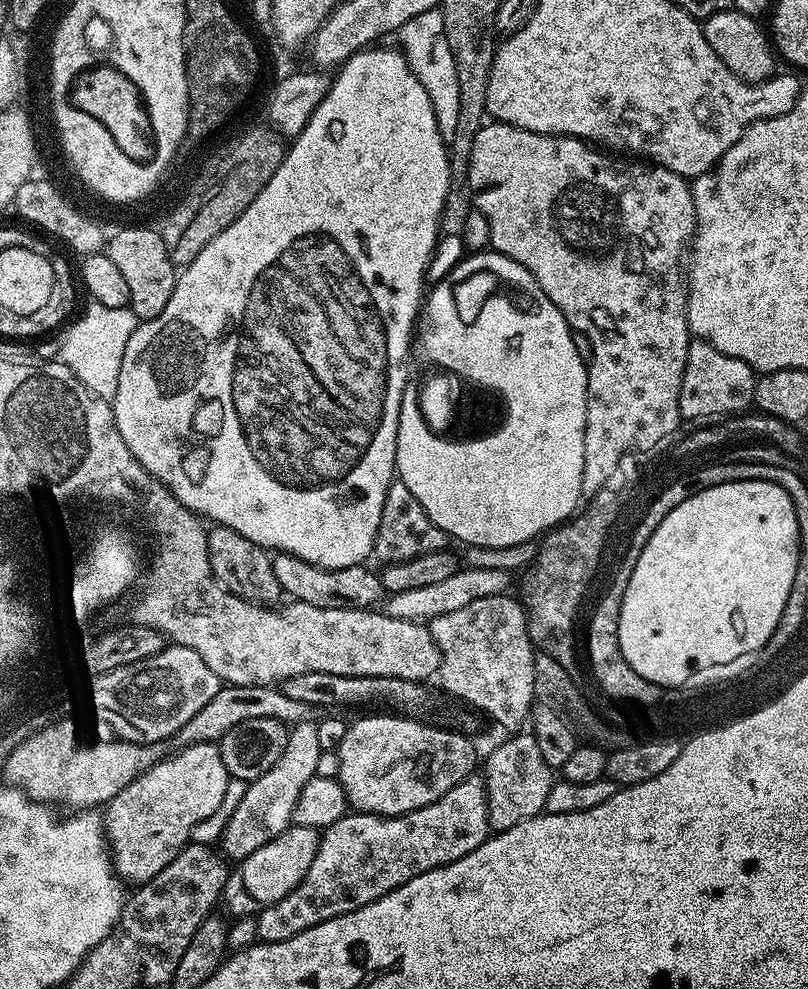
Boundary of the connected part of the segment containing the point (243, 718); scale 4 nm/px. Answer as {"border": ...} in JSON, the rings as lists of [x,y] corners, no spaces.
{"border":[[[229,684],[221,687],[214,698],[198,712],[190,722],[176,732],[170,744],[173,749],[181,750],[192,744],[214,744],[219,742],[224,735],[234,726],[246,722],[250,718],[274,718],[289,726],[300,724],[304,720],[312,720],[314,709],[306,702],[294,702],[294,698],[286,698],[286,694],[279,687],[259,684],[258,686],[242,686],[241,684]]]}

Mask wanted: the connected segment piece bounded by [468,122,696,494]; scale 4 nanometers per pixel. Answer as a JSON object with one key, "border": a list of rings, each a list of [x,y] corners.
{"border":[[[488,122],[478,130],[478,138],[474,138],[474,150],[470,154],[468,167],[468,185],[472,191],[473,209],[486,214],[490,222],[491,247],[504,256],[514,258],[514,262],[526,266],[538,286],[542,286],[546,298],[550,298],[550,302],[558,306],[569,328],[573,332],[584,332],[586,338],[590,338],[592,358],[587,361],[588,435],[584,485],[587,485],[591,494],[595,494],[603,488],[610,474],[615,473],[612,464],[616,464],[616,456],[620,456],[620,452],[624,452],[624,448],[628,448],[628,444],[632,444],[632,440],[636,440],[640,432],[644,432],[644,444],[648,444],[648,432],[656,432],[656,436],[660,436],[660,432],[667,432],[671,437],[677,431],[676,427],[682,424],[680,391],[690,343],[686,249],[696,235],[696,203],[689,181],[674,174],[674,170],[666,170],[660,164],[645,162],[640,158],[617,158],[587,140],[579,140],[577,136],[547,136],[513,124]]]}

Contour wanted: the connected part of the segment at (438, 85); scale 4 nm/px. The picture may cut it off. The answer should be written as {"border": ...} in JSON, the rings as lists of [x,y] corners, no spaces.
{"border":[[[433,10],[418,14],[418,18],[410,18],[410,22],[400,27],[398,39],[410,70],[414,70],[418,82],[426,86],[426,94],[430,94],[430,106],[434,106],[434,118],[442,138],[445,142],[451,142],[458,123],[458,70],[454,66],[454,54],[450,54],[450,42],[446,42],[442,14],[439,10]]]}

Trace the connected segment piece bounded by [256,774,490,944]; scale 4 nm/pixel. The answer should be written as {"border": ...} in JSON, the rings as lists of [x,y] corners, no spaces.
{"border":[[[476,774],[458,782],[454,790],[446,790],[446,794],[438,798],[438,802],[430,802],[430,806],[422,806],[422,810],[414,810],[410,814],[375,816],[358,811],[346,814],[321,831],[318,854],[314,854],[314,862],[310,865],[310,870],[306,870],[306,878],[302,878],[300,885],[290,890],[286,898],[256,916],[260,940],[265,944],[286,942],[286,938],[294,938],[294,934],[302,934],[302,930],[310,930],[310,926],[318,926],[330,918],[350,914],[390,894],[398,886],[410,882],[410,878],[418,878],[418,874],[426,874],[426,870],[446,866],[470,854],[470,850],[482,846],[489,835],[486,790],[483,779]]]}

